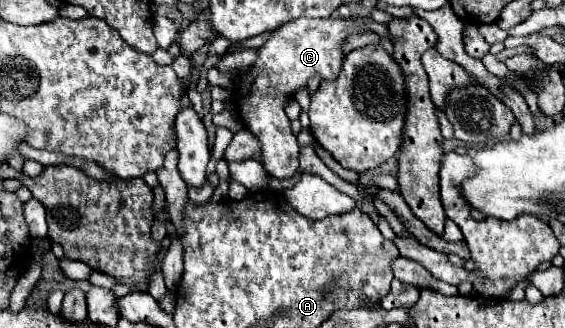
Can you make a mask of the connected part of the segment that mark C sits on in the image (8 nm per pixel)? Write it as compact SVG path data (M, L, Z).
M330 16L330 18L298 18L292 22L282 24L278 30L272 32L272 36L268 38L268 42L258 48L258 58L256 62L250 66L248 70L248 78L242 80L236 88L236 106L238 106L238 116L242 120L242 124L246 128L250 128L250 132L256 134L256 138L260 138L262 144L262 162L264 168L268 170L270 176L274 178L292 178L298 172L298 144L296 144L296 136L290 130L290 120L284 112L286 102L290 100L290 96L304 88L308 84L310 78L320 78L320 80L336 80L344 62L344 42L350 34L366 34L370 32L362 22L362 18L338 18L338 16Z

